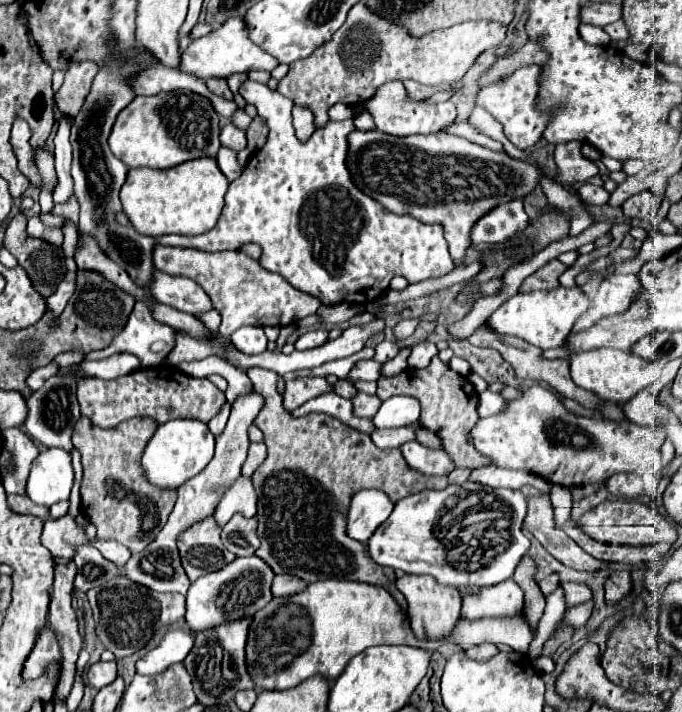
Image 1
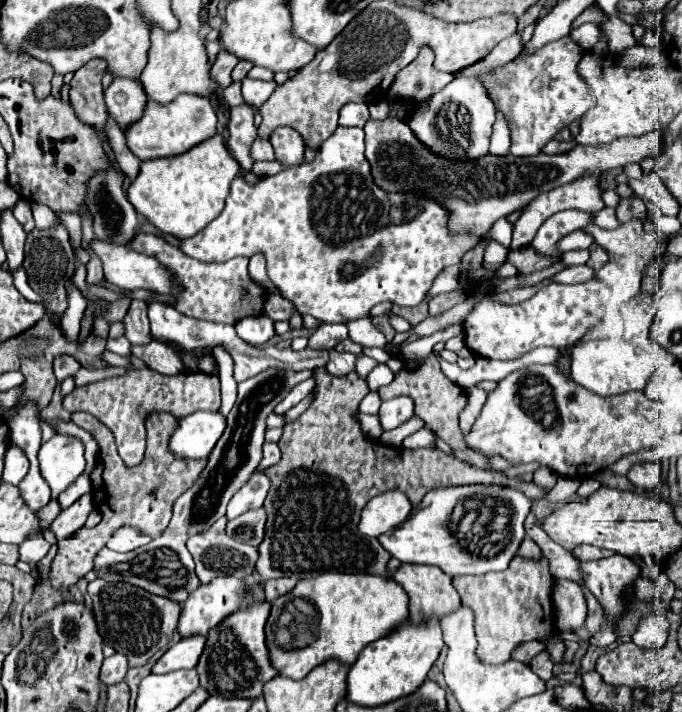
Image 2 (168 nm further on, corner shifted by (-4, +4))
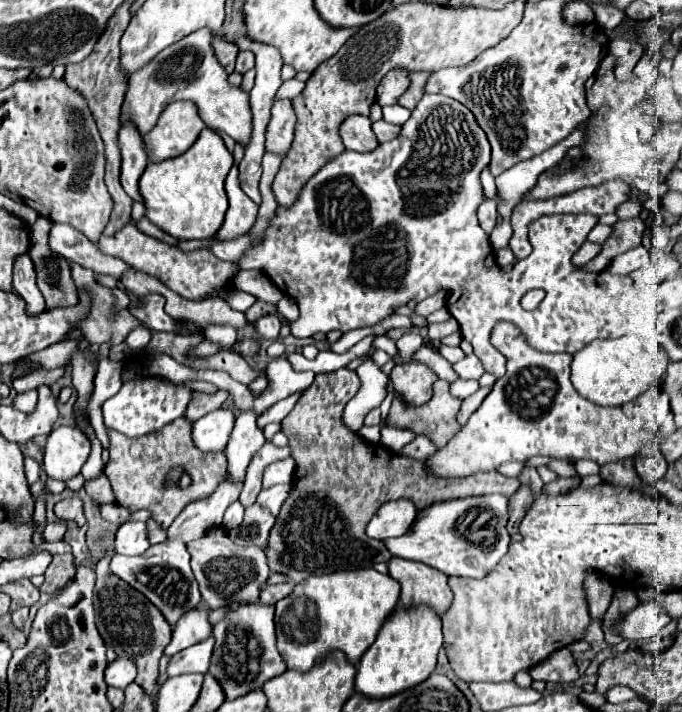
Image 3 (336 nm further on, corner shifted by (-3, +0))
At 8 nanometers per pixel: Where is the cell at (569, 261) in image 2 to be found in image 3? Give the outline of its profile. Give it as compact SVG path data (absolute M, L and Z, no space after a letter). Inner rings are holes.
M585 242L579 252L573 256L573 264L575 266L585 266L587 262L591 262L591 258L595 258L595 254L599 254L601 244L593 244L593 242Z

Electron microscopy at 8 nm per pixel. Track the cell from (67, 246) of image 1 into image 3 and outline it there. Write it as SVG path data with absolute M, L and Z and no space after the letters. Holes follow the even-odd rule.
M62 367L50 371L35 371L21 378L12 381L12 387L17 393L36 389L38 386L46 384L51 385L55 383L62 376Z

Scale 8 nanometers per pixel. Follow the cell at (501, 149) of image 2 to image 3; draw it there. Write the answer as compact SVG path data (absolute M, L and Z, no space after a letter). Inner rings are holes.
M489 168L483 170L483 174L480 175L481 184L485 198L493 199L496 196L496 185L493 176L489 174Z

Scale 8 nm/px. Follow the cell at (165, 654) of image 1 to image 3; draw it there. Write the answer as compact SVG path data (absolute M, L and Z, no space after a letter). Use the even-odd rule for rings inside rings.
M209 636L207 640L199 642L197 646L189 646L187 650L181 650L179 654L175 654L169 660L167 674L169 676L179 676L179 674L187 674L187 672L201 672L201 674L205 674L209 670L213 646L215 646L215 638Z

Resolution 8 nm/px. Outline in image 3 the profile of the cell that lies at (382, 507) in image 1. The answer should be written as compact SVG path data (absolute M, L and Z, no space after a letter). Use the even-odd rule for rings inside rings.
M397 500L383 504L367 526L367 536L375 540L387 540L391 536L405 534L415 522L417 508L411 500Z

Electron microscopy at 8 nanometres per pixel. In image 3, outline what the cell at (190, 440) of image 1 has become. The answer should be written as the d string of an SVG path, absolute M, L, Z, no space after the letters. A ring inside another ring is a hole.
M227 408L213 410L195 422L193 440L197 448L203 452L225 450L233 426L235 426L233 410L227 410Z

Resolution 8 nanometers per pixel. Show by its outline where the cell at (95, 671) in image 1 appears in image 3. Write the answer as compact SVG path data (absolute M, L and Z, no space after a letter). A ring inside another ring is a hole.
M117 658L105 668L107 686L127 688L135 680L135 676L137 676L137 668L135 668L135 662L129 658Z

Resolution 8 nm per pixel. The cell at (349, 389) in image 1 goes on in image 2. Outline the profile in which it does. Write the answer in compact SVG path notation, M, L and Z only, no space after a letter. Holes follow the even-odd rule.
M318 368L316 372L316 400L312 406L300 414L294 422L288 422L284 426L284 434L278 442L282 450L282 460L276 466L270 466L264 470L268 478L272 480L272 488L268 490L268 498L264 500L264 510L268 514L266 522L266 536L262 544L258 546L258 562L256 572L260 578L272 580L280 576L294 576L294 578L310 578L314 574L320 574L324 570L334 572L348 572L348 574L376 574L388 578L388 560L390 554L380 546L376 538L362 536L358 532L358 520L364 504L386 490L398 488L408 496L412 504L418 504L422 496L438 486L462 486L462 484L506 484L520 488L528 498L542 498L546 490L538 488L534 482L518 482L508 480L502 474L492 474L484 470L470 468L468 464L460 462L458 458L446 456L438 448L420 448L420 450L408 450L408 448L392 448L384 446L378 440L366 438L352 418L352 414L358 410L360 400L368 394L368 384L356 376L356 372L348 376L330 376L324 368Z

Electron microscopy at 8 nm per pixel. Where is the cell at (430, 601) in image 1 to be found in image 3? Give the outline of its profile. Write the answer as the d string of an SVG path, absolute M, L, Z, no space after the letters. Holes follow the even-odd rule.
M393 556L387 566L389 576L401 584L401 606L411 608L417 604L427 604L439 616L451 606L453 592L443 572L397 556Z

